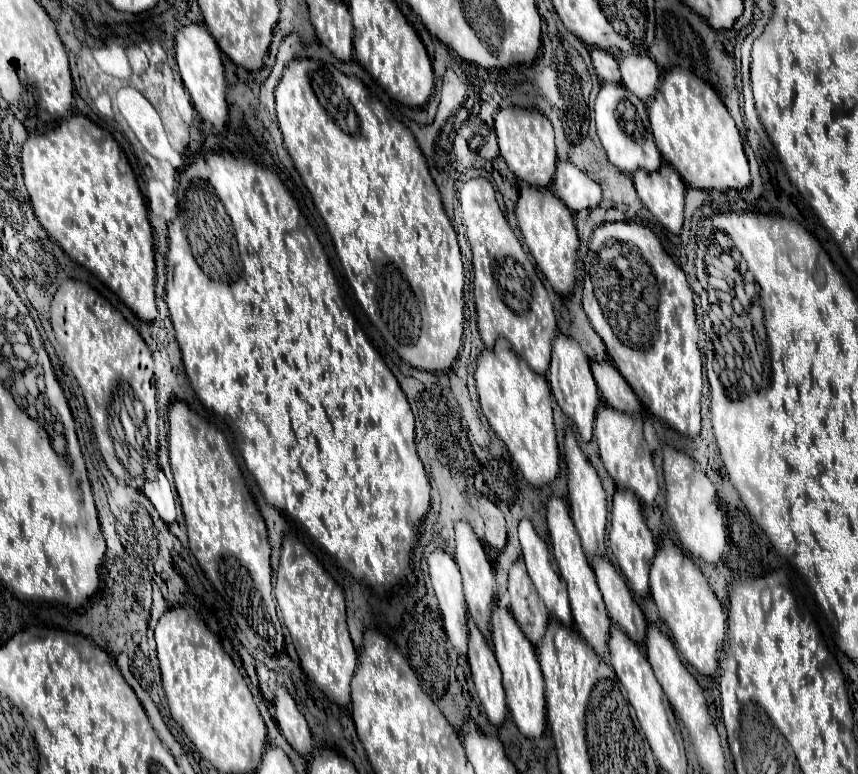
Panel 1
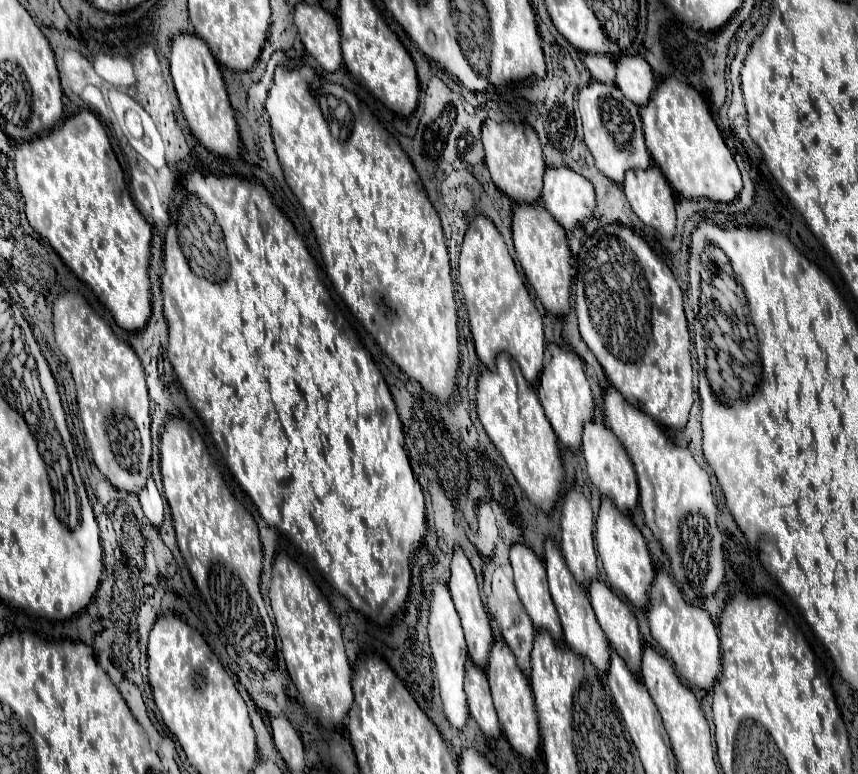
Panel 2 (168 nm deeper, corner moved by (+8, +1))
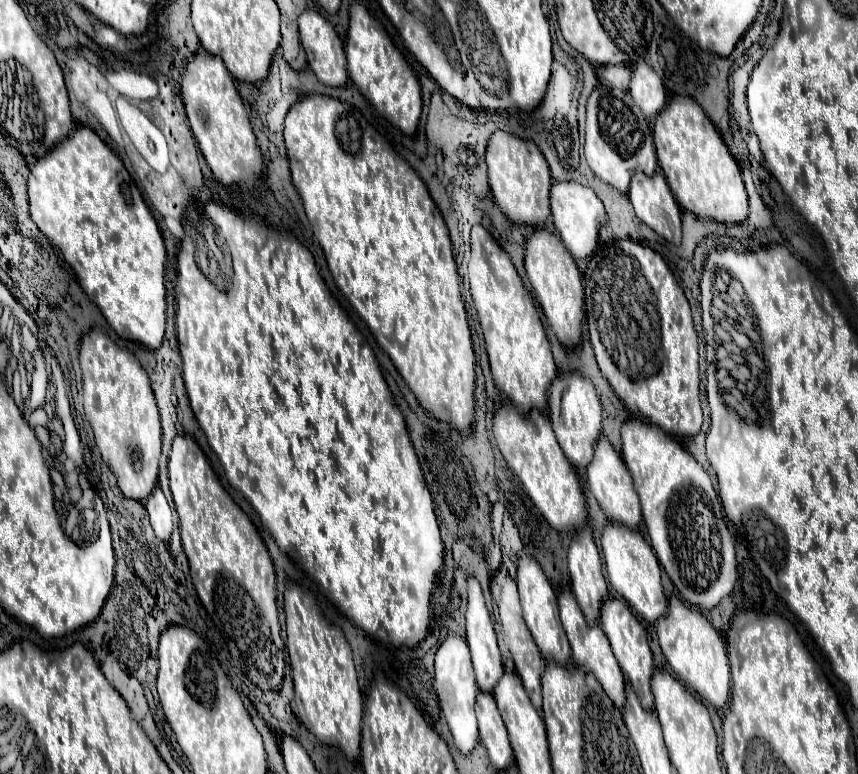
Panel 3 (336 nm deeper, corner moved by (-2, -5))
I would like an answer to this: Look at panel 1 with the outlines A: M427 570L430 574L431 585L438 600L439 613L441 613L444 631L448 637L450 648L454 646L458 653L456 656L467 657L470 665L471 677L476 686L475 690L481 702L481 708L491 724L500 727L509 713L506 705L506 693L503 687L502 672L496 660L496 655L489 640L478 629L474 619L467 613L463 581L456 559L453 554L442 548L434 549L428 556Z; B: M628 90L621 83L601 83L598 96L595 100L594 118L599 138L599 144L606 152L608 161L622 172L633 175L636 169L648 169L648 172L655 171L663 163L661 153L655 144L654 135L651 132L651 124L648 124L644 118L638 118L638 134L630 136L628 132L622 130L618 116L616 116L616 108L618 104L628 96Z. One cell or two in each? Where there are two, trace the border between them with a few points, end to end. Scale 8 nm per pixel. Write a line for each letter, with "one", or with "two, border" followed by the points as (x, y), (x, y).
A: two, border (467, 613), (467, 634), (466, 655)
B: one

